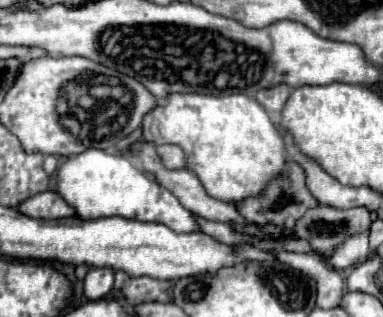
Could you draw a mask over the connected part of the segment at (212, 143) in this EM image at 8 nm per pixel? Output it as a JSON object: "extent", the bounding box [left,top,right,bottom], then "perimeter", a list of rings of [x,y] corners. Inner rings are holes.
{"extent":[142,93,284,201],"perimeter":[[[170,93],[166,103],[158,103],[152,111],[148,111],[142,119],[142,135],[146,141],[154,145],[174,143],[180,145],[186,155],[186,169],[196,173],[206,193],[218,201],[242,201],[252,193],[260,193],[268,181],[276,179],[284,171],[284,141],[266,109],[250,95],[228,95],[228,97],[212,97],[204,93]]]}

